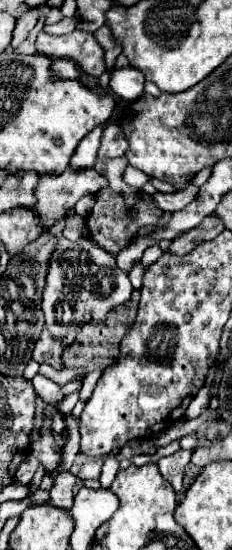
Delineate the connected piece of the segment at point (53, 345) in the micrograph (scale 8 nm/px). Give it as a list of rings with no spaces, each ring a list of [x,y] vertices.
[[[46,329],[40,333],[36,345],[34,345],[34,351],[32,351],[32,359],[36,363],[48,363],[52,365],[56,371],[64,369],[64,363],[62,363],[62,351],[70,345],[76,343],[76,337],[78,337],[80,329],[76,331],[70,331],[64,339],[56,339],[52,337]]]

